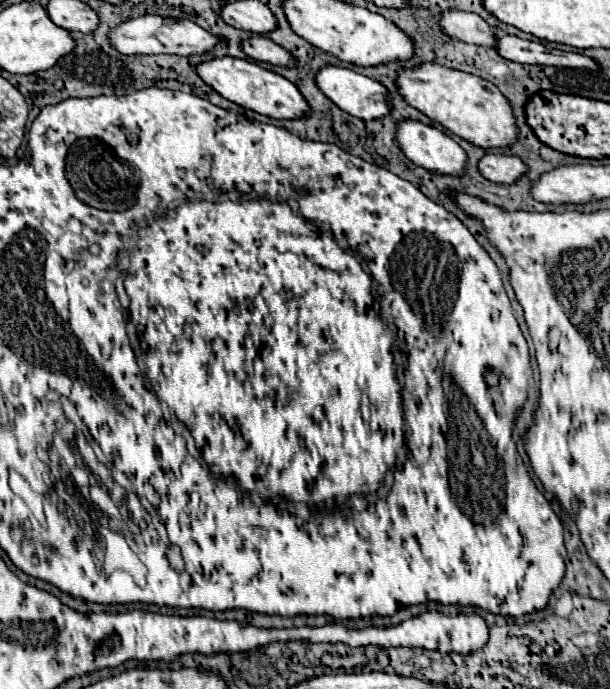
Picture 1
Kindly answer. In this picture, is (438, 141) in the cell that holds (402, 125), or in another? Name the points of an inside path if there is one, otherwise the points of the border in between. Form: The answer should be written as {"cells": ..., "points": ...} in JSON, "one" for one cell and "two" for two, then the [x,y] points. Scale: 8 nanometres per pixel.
{"cells":"one","points":[[426,146]]}

